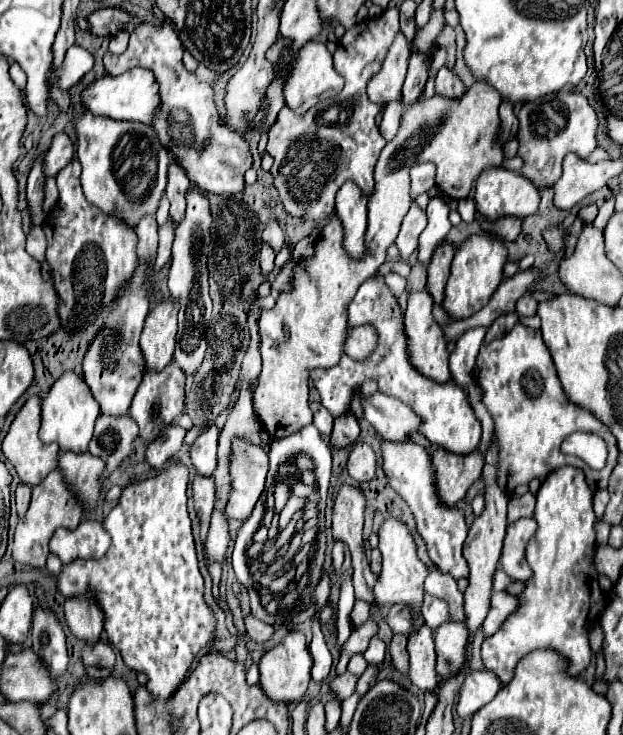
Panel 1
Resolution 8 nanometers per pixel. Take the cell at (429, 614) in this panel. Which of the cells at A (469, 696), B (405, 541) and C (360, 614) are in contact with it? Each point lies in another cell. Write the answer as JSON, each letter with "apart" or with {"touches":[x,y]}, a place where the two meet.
{"A":"apart","B":{"touches":[421,608]},"C":"apart"}

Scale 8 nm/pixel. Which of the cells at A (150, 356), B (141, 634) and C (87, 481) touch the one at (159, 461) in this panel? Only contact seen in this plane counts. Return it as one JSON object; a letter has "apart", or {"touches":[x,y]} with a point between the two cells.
{"A":"apart","B":{"touches":[165,465]},"C":"apart"}

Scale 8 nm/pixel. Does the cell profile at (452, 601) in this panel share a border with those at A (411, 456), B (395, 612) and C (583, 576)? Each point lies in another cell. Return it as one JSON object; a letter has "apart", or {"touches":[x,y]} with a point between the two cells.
{"A":{"touches":[445,571]},"B":"apart","C":"apart"}

